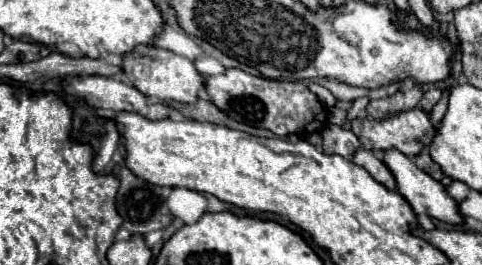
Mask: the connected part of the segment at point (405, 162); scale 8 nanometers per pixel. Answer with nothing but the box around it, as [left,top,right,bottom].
[382,150,464,224]

